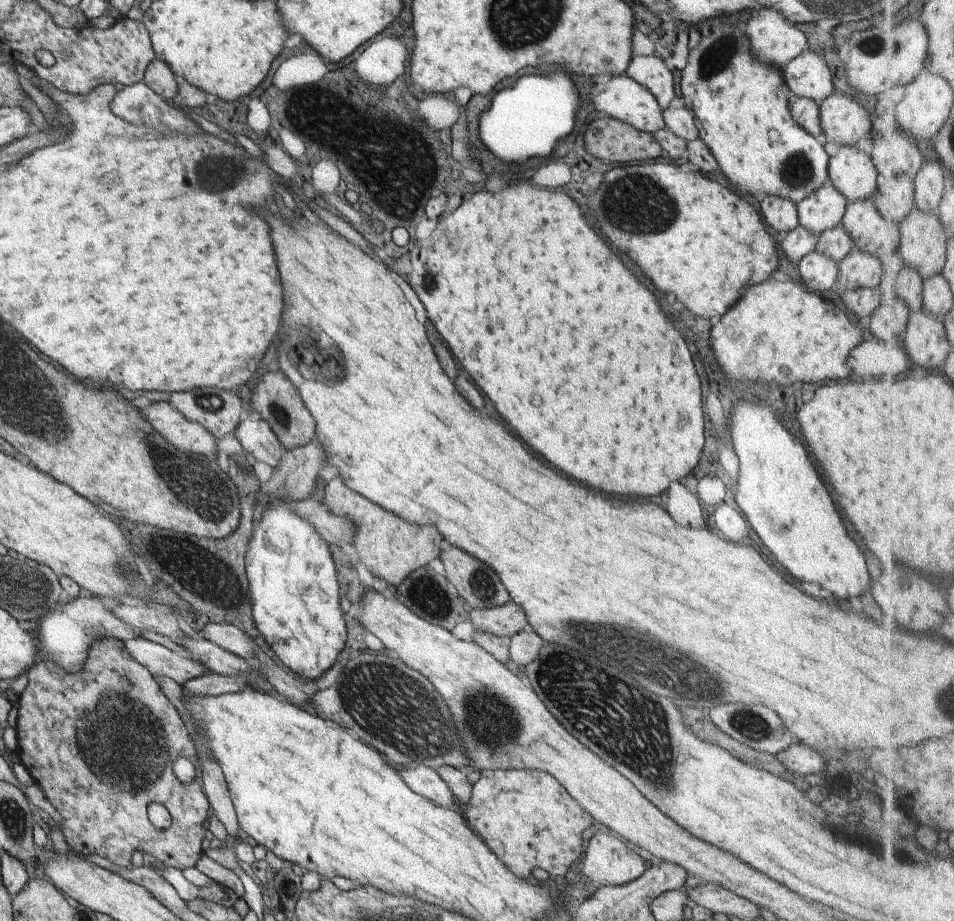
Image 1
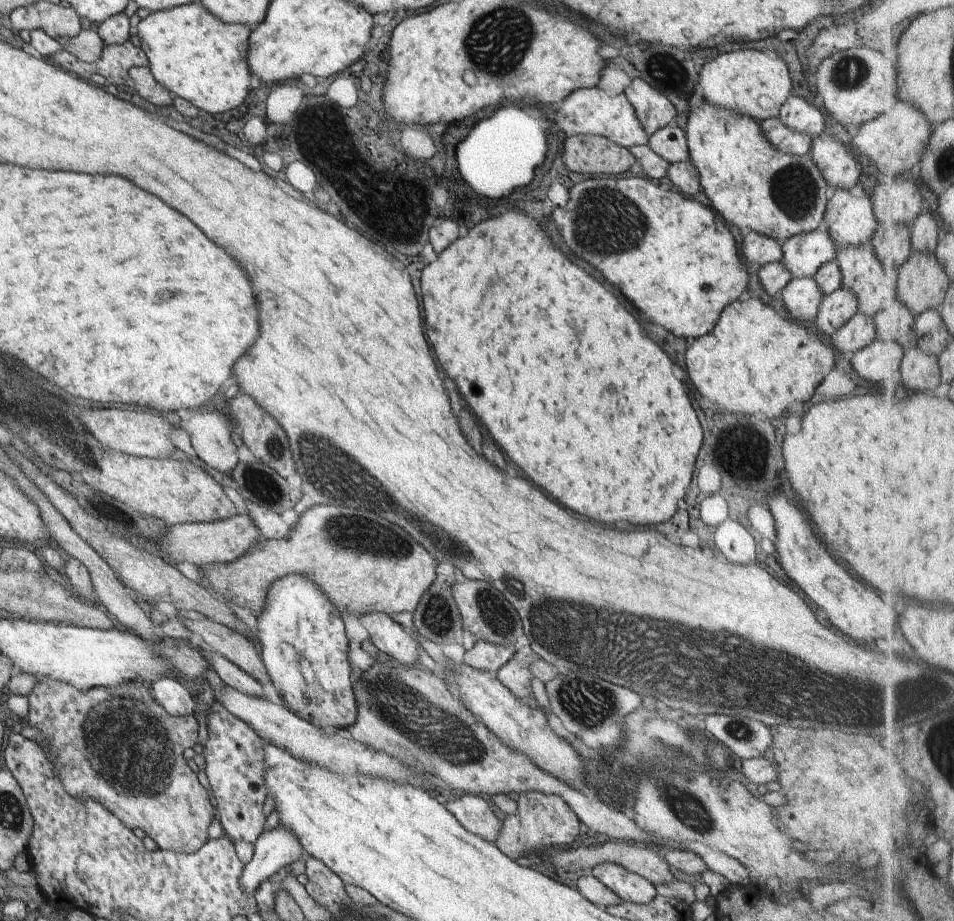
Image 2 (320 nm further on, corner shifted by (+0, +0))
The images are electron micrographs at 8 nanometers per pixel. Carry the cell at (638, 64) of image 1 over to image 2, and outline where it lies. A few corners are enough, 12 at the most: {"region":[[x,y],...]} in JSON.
{"region":[[644,80],[623,94],[649,138],[674,124],[672,102]]}

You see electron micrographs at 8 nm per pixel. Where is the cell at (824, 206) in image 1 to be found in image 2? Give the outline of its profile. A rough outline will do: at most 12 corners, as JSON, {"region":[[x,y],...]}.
{"region":[[822,227],[786,238],[781,260],[792,279],[813,278],[837,256]]}

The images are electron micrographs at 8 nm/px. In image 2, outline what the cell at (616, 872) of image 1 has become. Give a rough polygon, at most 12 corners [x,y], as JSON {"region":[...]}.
{"region":[[612,862],[592,874],[625,902],[658,895],[646,878]]}

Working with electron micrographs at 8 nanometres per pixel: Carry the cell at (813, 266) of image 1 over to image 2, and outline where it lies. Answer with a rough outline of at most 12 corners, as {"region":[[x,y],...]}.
{"region":[[794,278],[783,290],[786,316],[813,322],[823,298],[816,280]]}

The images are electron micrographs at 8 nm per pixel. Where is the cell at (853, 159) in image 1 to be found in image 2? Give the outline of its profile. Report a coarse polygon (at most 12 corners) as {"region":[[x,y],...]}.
{"region":[[836,188],[824,224],[837,248],[868,243],[879,226],[871,198]]}

